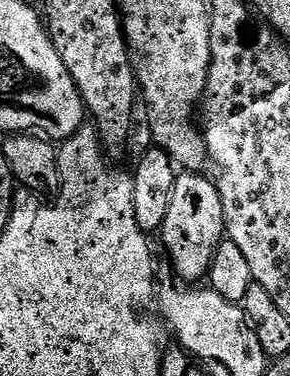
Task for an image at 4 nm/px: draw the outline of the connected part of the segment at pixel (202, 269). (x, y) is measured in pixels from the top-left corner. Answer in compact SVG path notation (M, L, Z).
M183 171L176 176L175 190L161 228L163 245L171 256L171 265L183 283L199 283L211 272L213 255L225 239L223 204L218 184L198 172Z

